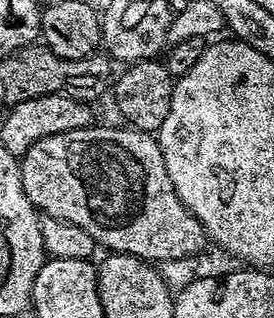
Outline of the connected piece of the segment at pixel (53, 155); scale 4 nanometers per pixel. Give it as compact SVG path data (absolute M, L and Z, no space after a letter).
M97 125L45 137L21 157L24 191L35 209L39 214L84 227L94 242L110 253L127 253L151 263L197 258L198 252L208 245L206 229L196 215L184 207L180 195L176 195L157 140L136 128L109 129L106 125Z

